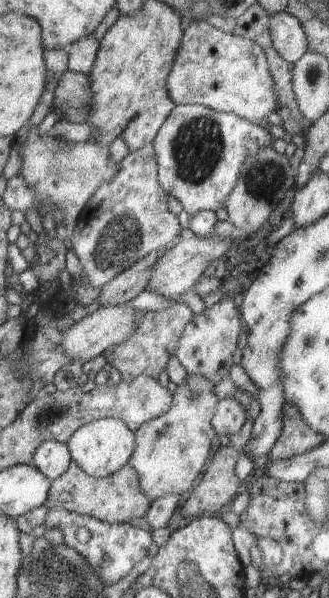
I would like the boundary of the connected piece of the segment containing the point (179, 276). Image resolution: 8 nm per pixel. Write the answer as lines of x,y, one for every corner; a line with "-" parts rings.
236,232
233,238
224,238
223,240
216,235
212,238
200,238
194,234
187,234
185,238
181,238
177,242
174,248
166,250
162,258
158,258
158,262
152,266
152,275
145,290
153,291
165,298
178,300
182,293
193,290
208,266
225,256
230,244
234,241
233,239
238,235

